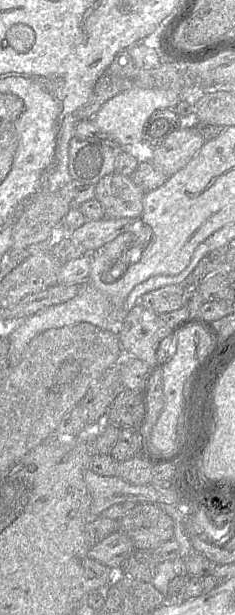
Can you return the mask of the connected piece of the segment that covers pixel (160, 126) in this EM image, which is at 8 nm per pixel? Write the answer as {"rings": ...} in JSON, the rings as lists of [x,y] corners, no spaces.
{"rings":[[[158,109],[152,113],[143,127],[143,144],[161,146],[175,131],[186,126],[174,109]]]}

